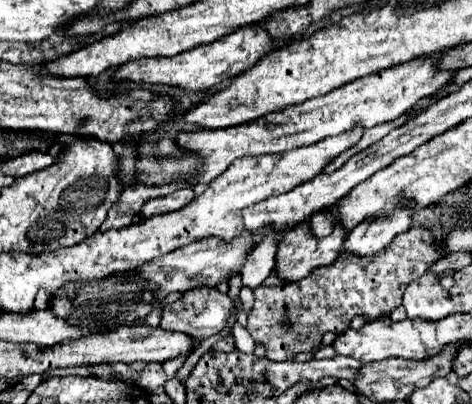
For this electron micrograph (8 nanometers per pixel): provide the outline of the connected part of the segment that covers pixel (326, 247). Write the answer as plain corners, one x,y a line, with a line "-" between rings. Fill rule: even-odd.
306,226
302,228
304,230
298,230
298,234
290,238
290,242
278,246
276,276
284,284
298,282
306,278
312,270
336,260
338,246
342,246
342,238
346,238
342,230
334,230
334,234
314,242
314,238
306,234

